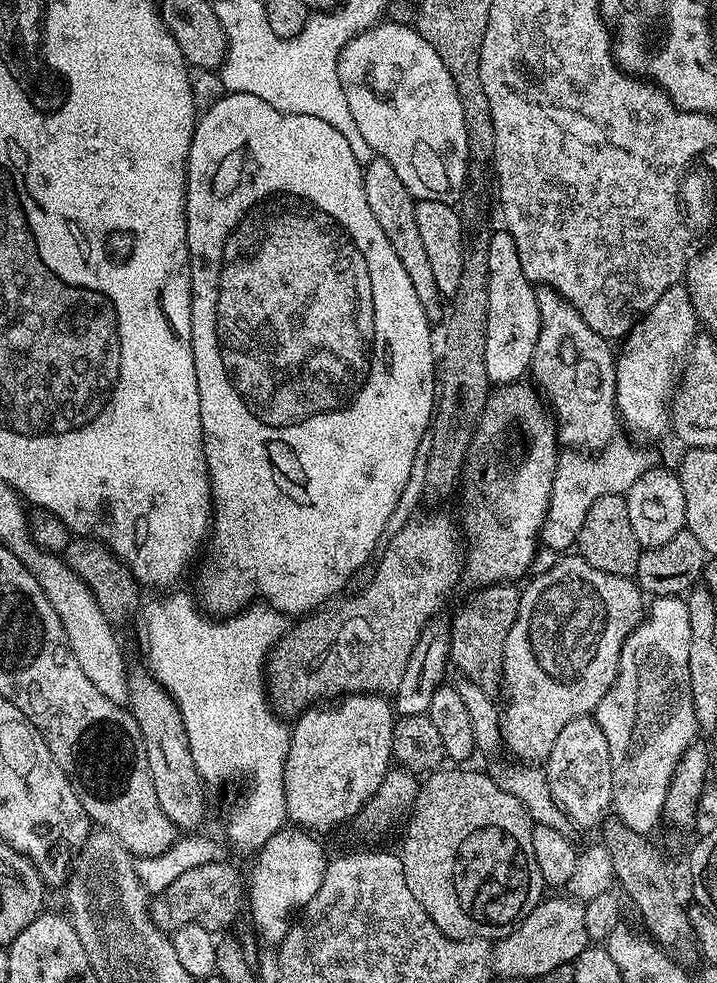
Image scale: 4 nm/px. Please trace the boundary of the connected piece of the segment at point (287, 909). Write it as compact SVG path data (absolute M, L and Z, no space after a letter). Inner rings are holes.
M285 826L255 857L252 880L250 876L246 884L246 908L249 913L252 911L252 924L264 944L279 946L298 910L303 909L310 898L318 894L318 886L322 886L329 857L324 856L323 848L311 836L298 826Z

